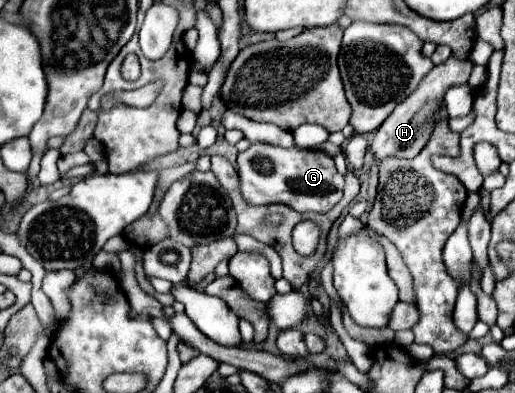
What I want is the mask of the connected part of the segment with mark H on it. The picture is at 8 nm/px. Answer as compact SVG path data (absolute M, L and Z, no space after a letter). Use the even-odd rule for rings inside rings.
M450 55L448 61L444 65L436 65L424 79L422 83L418 85L418 89L406 97L392 113L390 117L380 125L374 141L372 141L372 151L374 151L374 157L376 159L384 159L388 155L396 155L396 157L404 157L404 159L412 159L420 153L420 149L426 145L430 133L432 133L432 125L436 121L436 115L438 109L440 109L440 103L442 103L442 97L444 93L452 87L452 85L458 85L458 83L466 83L470 73L472 73L472 67L474 63L470 61L470 57L464 57L464 59L458 59L456 55Z

